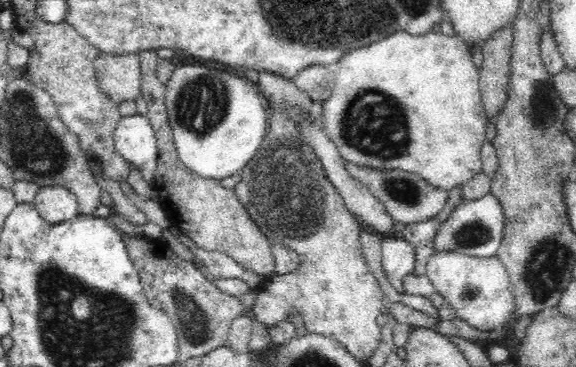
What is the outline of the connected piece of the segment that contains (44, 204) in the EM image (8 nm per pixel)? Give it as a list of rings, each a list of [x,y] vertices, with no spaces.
[[[42,187],[34,199],[34,207],[50,225],[72,221],[80,215],[78,197],[70,189],[62,187]]]

